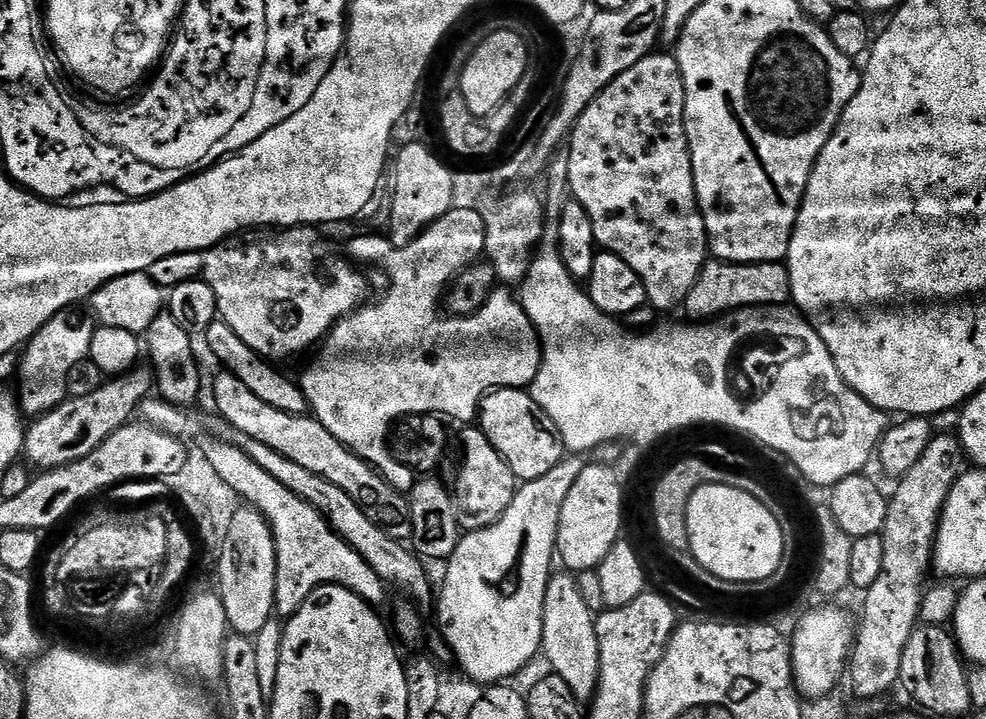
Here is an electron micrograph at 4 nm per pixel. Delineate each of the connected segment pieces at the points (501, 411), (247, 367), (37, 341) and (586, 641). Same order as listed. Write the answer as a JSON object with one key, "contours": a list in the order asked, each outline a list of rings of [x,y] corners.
{"contours":[[[[498,388],[489,392],[480,402],[478,427],[490,438],[490,446],[502,454],[506,466],[514,470],[517,481],[542,478],[542,474],[550,474],[554,466],[558,466],[566,455],[562,438],[558,434],[558,426],[550,419],[550,414],[534,402],[531,391],[519,388]]],[[[217,318],[204,331],[202,343],[208,347],[209,354],[220,363],[219,367],[223,371],[234,374],[234,378],[238,378],[238,382],[242,382],[246,390],[251,390],[262,402],[266,402],[266,406],[274,406],[283,412],[297,414],[309,411],[308,399],[304,391],[300,389],[299,383],[293,377],[291,380],[290,377],[283,376],[276,369],[279,367],[273,361],[266,360],[254,350],[250,350],[250,346],[246,346],[246,342],[242,342],[242,338],[238,338],[238,334],[234,334],[234,330],[230,330],[230,326],[226,326],[224,320]]],[[[65,310],[50,318],[50,322],[46,322],[42,330],[35,332],[19,353],[18,403],[25,417],[38,417],[43,412],[54,410],[62,403],[69,395],[68,379],[71,378],[72,371],[80,363],[88,360],[90,342],[94,338],[98,324],[91,315],[83,316],[76,311],[80,310]]],[[[567,570],[553,571],[548,579],[542,614],[542,656],[548,659],[548,668],[570,686],[578,701],[591,701],[600,677],[596,621],[578,590],[575,575]]]]}

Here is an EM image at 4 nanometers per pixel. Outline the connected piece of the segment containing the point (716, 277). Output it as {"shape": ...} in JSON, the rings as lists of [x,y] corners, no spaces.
{"shape":[[[715,258],[709,259],[708,263],[704,265],[704,268],[698,274],[698,282],[694,282],[694,286],[690,290],[690,294],[686,294],[686,302],[684,303],[682,312],[683,315],[688,316],[687,319],[692,322],[712,322],[717,318],[724,318],[727,312],[736,312],[739,308],[756,308],[752,310],[760,310],[763,304],[788,304],[792,298],[792,287],[790,286],[790,274],[788,273],[787,267],[783,263],[777,262],[775,264],[730,264],[727,260],[718,260]]]}

